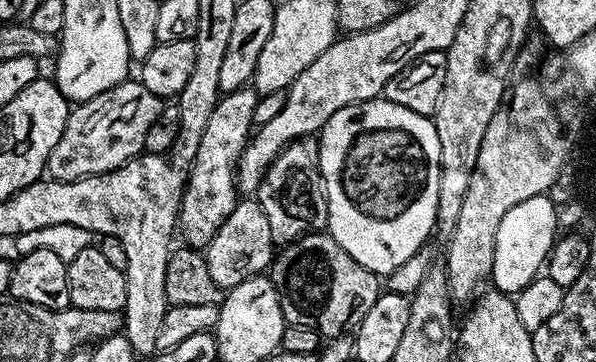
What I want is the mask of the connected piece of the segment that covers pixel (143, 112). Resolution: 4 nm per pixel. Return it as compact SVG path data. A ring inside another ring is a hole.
M128 80L109 88L109 92L101 92L101 96L93 96L93 100L78 103L68 113L65 132L61 132L61 140L57 140L57 148L49 152L46 173L57 182L72 182L88 178L94 174L104 174L115 170L131 158L138 158L144 153L145 135L153 128L153 120L162 112L164 103L149 88L145 88L138 80Z

